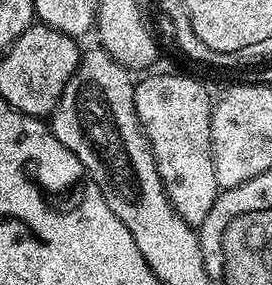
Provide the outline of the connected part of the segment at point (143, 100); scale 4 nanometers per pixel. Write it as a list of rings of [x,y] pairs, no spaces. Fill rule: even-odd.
[[[149,76],[136,81],[133,105],[153,151],[169,205],[183,222],[199,226],[207,218],[219,191],[211,146],[211,96],[199,81],[189,76]]]

